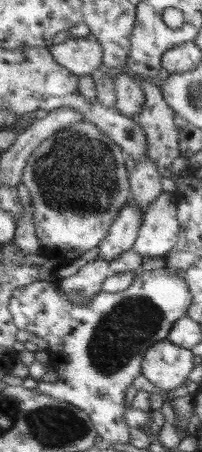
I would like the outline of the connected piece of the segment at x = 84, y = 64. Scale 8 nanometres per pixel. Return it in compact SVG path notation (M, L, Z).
M91 33L85 37L70 36L62 43L51 45L50 49L59 65L79 77L91 76L104 65L103 46Z

